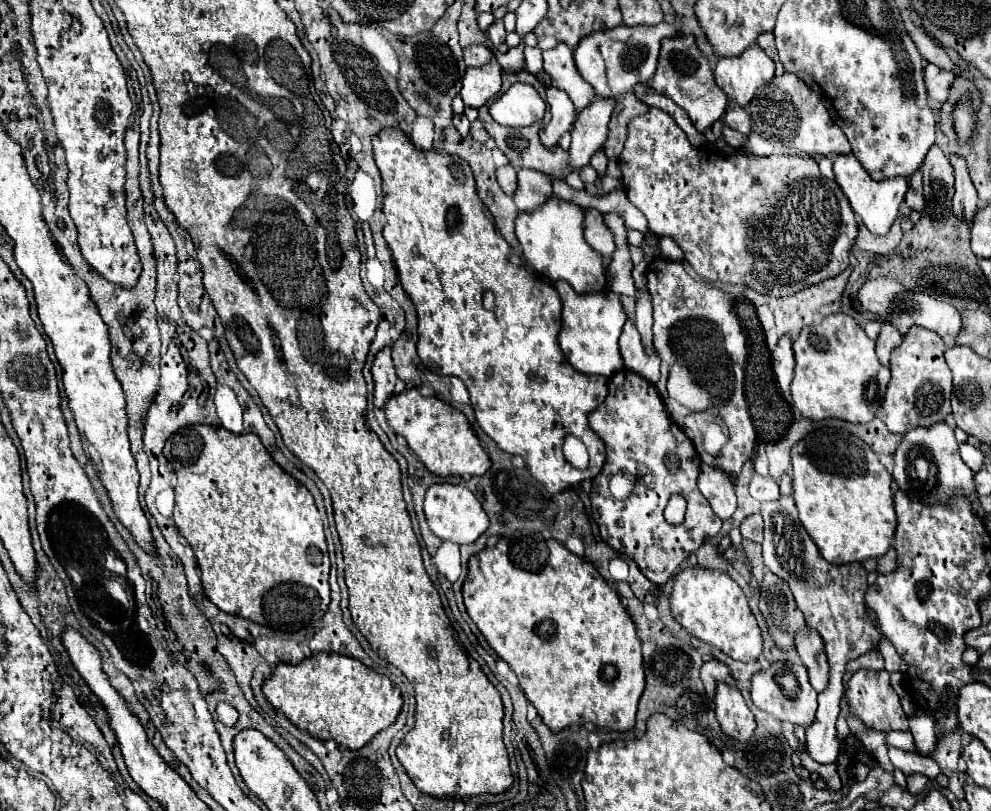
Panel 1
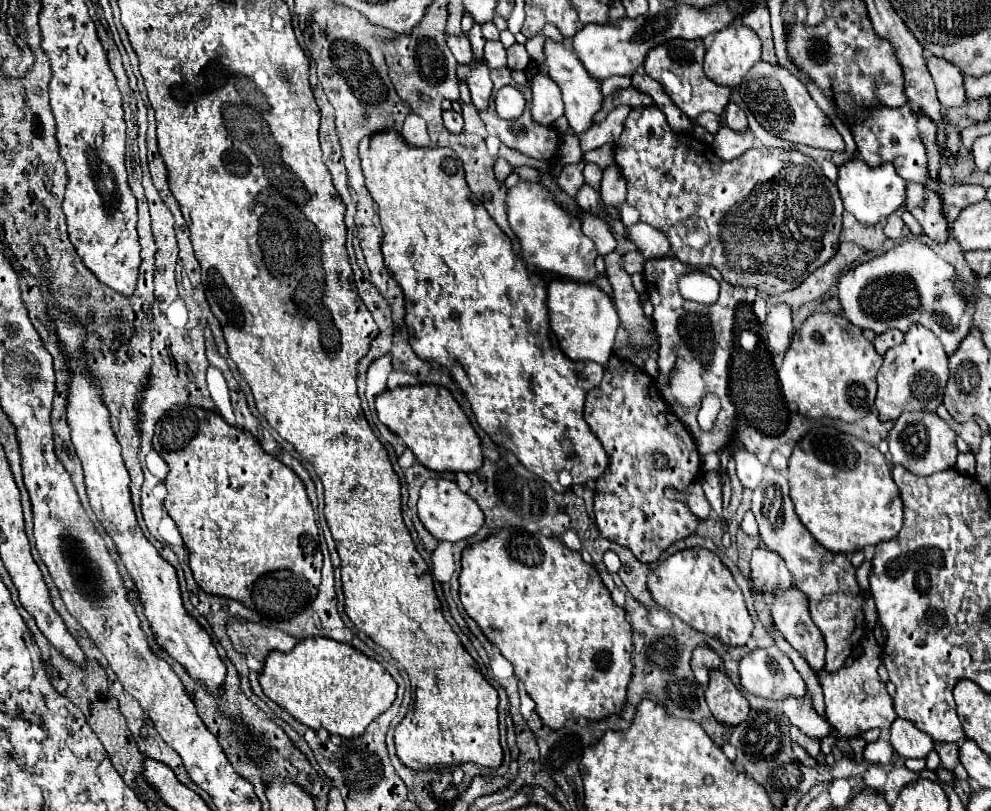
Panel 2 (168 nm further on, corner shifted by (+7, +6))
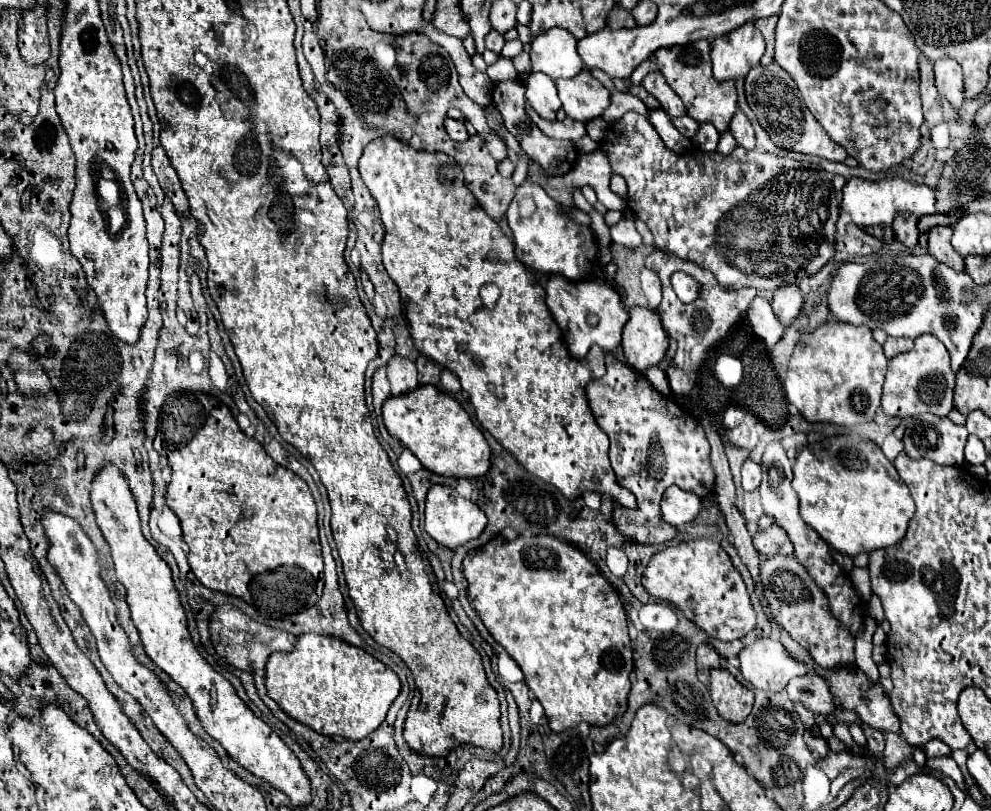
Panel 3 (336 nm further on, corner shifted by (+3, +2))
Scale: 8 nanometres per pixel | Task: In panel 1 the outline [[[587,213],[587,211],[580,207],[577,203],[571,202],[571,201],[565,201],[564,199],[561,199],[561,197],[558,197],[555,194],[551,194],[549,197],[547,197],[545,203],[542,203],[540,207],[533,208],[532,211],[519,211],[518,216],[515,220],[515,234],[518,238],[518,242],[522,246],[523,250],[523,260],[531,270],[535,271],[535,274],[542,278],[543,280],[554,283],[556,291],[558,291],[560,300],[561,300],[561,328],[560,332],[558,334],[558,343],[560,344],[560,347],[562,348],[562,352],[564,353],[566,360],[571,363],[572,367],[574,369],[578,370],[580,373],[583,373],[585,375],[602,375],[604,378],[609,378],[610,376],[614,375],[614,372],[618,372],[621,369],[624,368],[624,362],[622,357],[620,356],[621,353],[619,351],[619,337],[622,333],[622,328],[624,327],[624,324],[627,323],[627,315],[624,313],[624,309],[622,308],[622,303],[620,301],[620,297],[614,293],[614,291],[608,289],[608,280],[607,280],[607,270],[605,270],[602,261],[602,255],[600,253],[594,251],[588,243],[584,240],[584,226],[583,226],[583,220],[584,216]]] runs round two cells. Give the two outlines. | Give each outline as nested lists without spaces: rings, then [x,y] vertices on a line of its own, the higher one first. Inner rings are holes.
[[[551,194],[540,207],[519,211],[515,220],[515,234],[522,246],[525,264],[549,283],[567,281],[580,295],[608,289],[602,255],[584,240],[583,220],[586,213],[577,203]]]
[[[558,280],[554,284],[561,300],[558,343],[566,360],[580,373],[602,375],[607,379],[614,375],[614,372],[623,369],[625,365],[620,356],[618,338],[628,319],[620,297],[609,289],[580,295],[567,281]]]

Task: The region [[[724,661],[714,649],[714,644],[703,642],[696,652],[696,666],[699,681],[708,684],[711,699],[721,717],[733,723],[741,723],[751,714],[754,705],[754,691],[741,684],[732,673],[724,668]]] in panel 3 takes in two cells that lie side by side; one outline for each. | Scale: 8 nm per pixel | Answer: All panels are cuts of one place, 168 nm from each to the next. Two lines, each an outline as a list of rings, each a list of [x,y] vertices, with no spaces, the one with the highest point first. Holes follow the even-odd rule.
[[[703,642],[702,645],[699,645],[696,652],[696,666],[701,683],[708,684],[711,669],[722,668],[723,665],[724,661],[714,649],[714,644]]]
[[[713,668],[708,683],[710,696],[721,717],[733,723],[741,723],[751,714],[754,705],[754,691],[741,684],[727,669]]]

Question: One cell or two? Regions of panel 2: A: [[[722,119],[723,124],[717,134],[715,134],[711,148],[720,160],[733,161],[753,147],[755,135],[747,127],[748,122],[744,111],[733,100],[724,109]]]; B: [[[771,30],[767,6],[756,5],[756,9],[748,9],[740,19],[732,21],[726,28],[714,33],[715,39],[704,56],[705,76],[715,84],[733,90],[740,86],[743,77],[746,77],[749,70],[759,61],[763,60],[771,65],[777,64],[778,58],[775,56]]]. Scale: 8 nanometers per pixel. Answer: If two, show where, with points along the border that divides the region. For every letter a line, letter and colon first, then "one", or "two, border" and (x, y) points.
A: two, border (723, 124), (727, 124), (735, 130), (747, 128)
B: two, border (739, 20), (758, 37), (761, 44), (762, 59)

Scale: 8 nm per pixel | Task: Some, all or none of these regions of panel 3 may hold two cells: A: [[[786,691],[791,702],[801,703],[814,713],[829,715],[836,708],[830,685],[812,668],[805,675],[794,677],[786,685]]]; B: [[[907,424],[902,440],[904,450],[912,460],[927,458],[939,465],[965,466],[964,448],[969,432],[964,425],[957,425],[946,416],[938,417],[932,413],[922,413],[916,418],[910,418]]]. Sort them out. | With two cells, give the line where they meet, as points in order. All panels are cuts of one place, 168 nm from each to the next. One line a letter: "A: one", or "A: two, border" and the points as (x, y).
A: one
B: one

